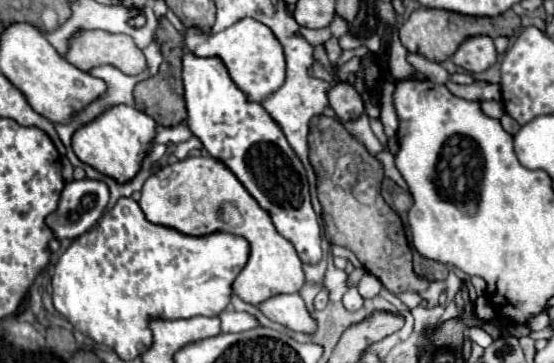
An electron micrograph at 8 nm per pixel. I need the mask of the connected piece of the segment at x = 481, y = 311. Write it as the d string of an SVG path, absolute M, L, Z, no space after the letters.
M478 298L474 306L476 306L476 316L482 318L482 320L490 320L490 318L494 318L494 314L496 314L492 306L486 306L486 298Z

